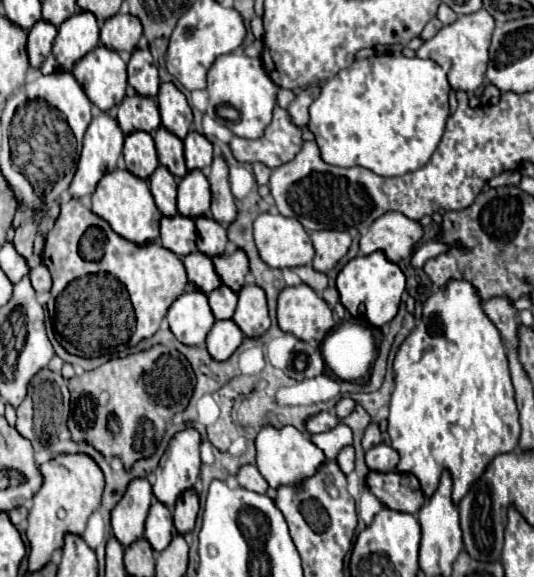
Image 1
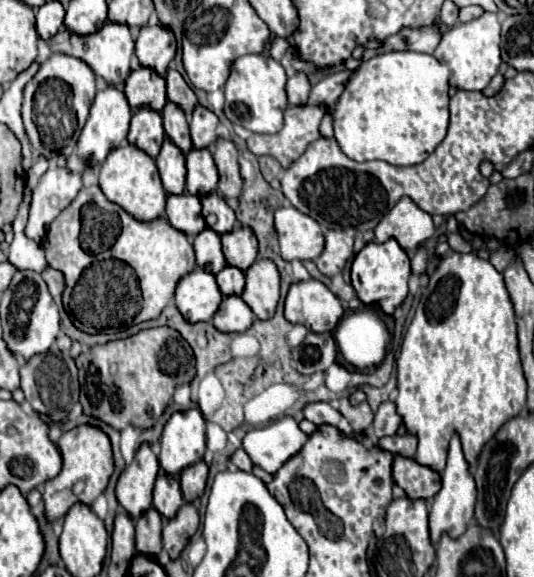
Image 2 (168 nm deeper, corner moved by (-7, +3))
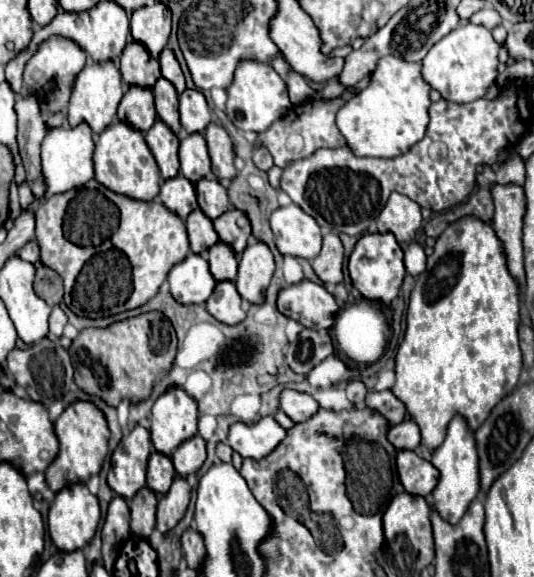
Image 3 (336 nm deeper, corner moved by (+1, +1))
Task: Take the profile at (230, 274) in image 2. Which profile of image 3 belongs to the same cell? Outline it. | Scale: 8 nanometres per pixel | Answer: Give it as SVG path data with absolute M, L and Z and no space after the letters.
M218 240L208 250L208 262L210 262L210 272L216 280L234 280L236 278L238 256L222 240Z

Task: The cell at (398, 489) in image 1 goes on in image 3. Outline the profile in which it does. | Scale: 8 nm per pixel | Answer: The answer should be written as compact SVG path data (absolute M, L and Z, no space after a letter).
M400 450L396 464L398 464L400 482L404 484L406 492L428 496L436 488L440 472L428 460L416 456L410 450Z

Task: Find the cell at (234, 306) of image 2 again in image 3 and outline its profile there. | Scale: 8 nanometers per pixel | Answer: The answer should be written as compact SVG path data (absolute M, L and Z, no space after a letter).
M222 280L216 284L212 296L206 300L206 308L224 324L238 324L246 318L242 296L236 292L236 284L232 280Z

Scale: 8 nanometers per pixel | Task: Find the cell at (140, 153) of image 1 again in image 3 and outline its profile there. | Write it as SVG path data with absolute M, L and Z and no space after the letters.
M128 88L118 106L118 120L130 122L134 128L146 132L156 122L152 90L150 88Z

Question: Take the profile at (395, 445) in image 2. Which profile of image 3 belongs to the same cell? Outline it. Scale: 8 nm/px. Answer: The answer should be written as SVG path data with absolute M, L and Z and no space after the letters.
M404 420L404 422L390 428L388 440L398 450L416 450L420 446L420 428L412 420Z

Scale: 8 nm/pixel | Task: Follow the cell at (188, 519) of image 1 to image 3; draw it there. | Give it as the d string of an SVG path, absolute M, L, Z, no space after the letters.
M200 434L180 444L180 448L176 448L176 452L172 454L174 468L180 476L188 476L190 472L196 472L204 460L206 460L206 442Z

